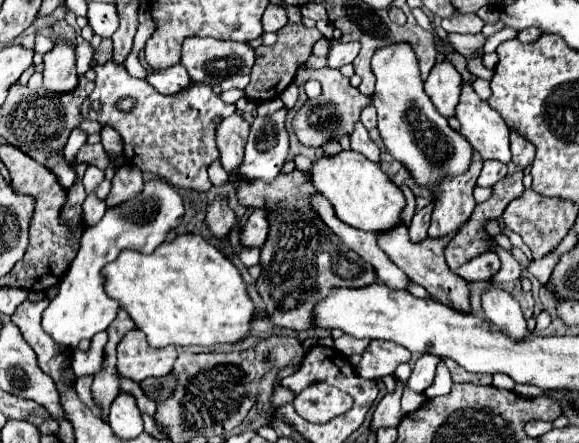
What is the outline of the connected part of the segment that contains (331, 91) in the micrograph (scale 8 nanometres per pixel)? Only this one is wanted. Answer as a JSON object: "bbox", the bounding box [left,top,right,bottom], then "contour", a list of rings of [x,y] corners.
{"bbox":[292,66,372,148],"contour":[[[300,66],[296,71],[294,84],[302,86],[305,79],[308,80],[308,78],[316,78],[322,82],[322,96],[318,96],[316,100],[308,100],[296,112],[292,128],[298,136],[298,140],[308,148],[320,148],[328,140],[340,140],[342,136],[350,136],[354,132],[354,124],[360,120],[362,108],[372,104],[372,96],[364,96],[358,88],[354,88],[350,84],[350,80],[346,76],[342,76],[340,70],[332,70],[332,68],[310,70],[306,66]]]}

